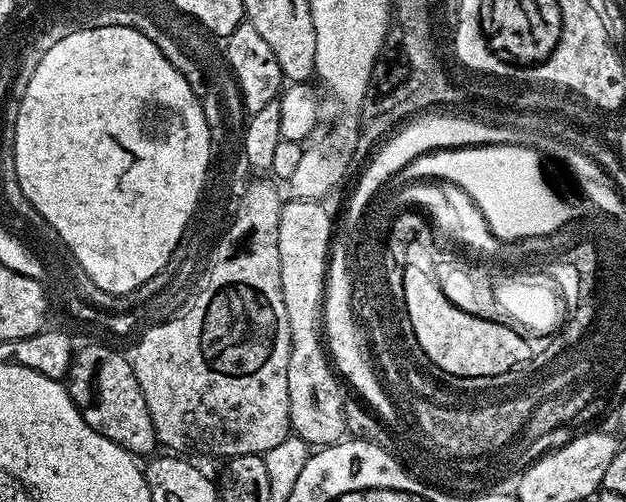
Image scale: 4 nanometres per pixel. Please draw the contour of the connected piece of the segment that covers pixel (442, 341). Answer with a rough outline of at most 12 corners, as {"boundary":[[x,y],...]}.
{"boundary":[[403,270],[425,355],[472,379],[527,357],[524,336],[449,301],[430,272]]}

